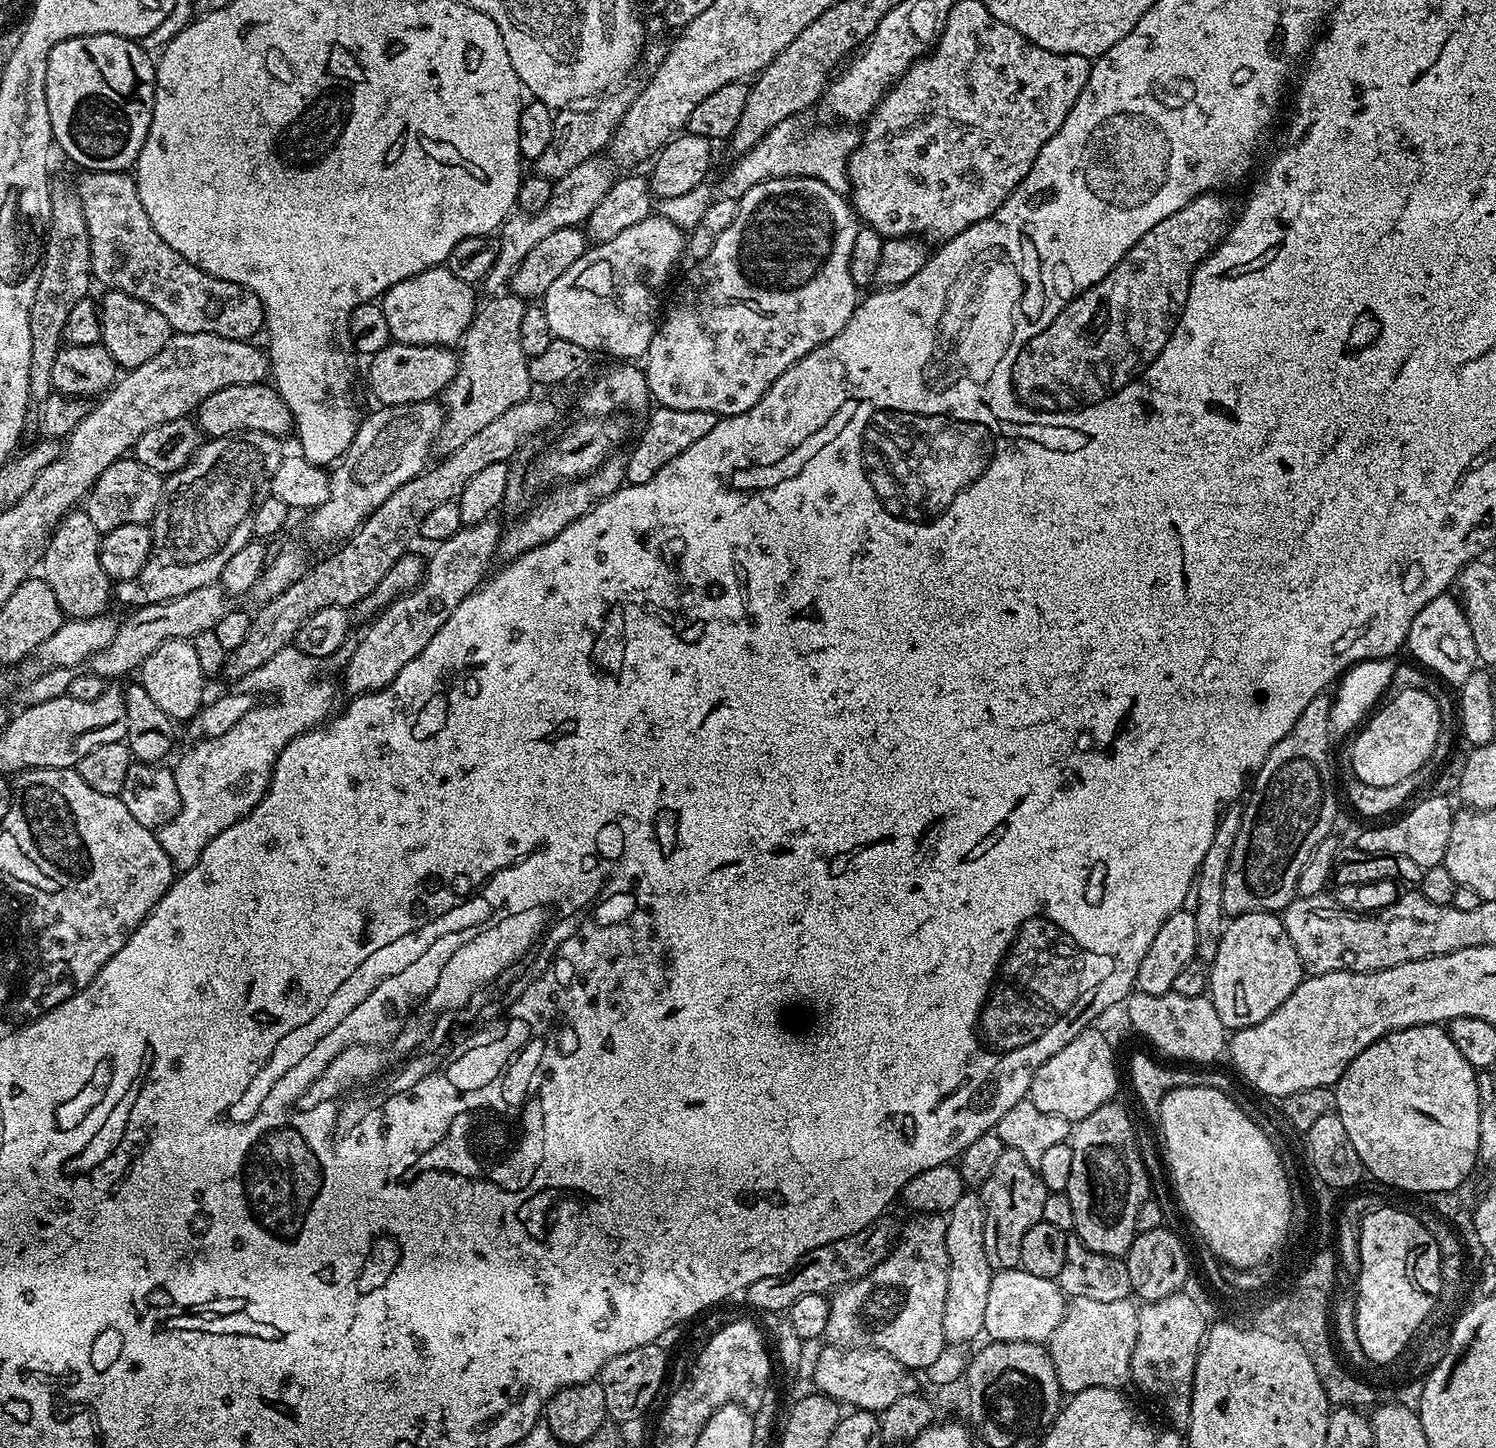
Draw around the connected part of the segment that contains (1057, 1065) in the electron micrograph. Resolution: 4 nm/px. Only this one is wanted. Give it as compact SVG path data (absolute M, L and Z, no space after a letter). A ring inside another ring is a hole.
M1089 1026L1082 1029L1078 1038L1066 1042L1066 1046L1058 1050L1058 1054L1046 1058L1046 1062L1038 1066L1038 1070L1032 1075L1027 1099L1032 1100L1034 1106L1038 1106L1038 1110L1043 1110L1046 1114L1058 1114L1070 1122L1075 1122L1086 1118L1086 1114L1094 1114L1098 1106L1113 1103L1117 1099L1116 1091L1119 1088L1120 1072L1116 1069L1116 1052L1112 1049L1111 1042L1096 1029L1096 1026Z

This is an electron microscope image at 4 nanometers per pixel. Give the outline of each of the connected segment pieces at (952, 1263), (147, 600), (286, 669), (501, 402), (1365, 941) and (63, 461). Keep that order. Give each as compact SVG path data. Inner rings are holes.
M966 1190L958 1202L946 1213L946 1254L948 1281L946 1282L946 1310L942 1310L942 1334L945 1345L968 1343L984 1332L986 1301L990 1294L993 1269L986 1258L986 1214L981 1193Z
M237 432L230 436L218 436L201 443L200 449L192 455L190 462L186 462L186 466L182 466L176 472L167 473L167 475L163 477L164 490L160 493L160 507L156 509L156 514L150 521L150 527L152 529L152 553L146 562L146 566L137 576L129 580L121 580L115 585L115 603L129 604L129 609L135 610L144 608L147 604L158 604L178 598L182 594L190 594L190 590L198 590L198 586L217 583L220 578L220 571L226 562L229 562L230 558L233 557L238 550L241 550L242 546L246 546L246 544L253 539L252 513L254 511L254 505L258 500L256 491L258 491L263 484L265 487L265 485L269 483L270 477L276 473L278 466L283 462L286 449L280 444L283 444L281 437L262 434L261 432Z
M295 646L278 650L274 658L270 658L262 666L245 676L242 684L249 693L273 692L277 700L273 704L257 703L230 730L221 736L209 736L201 739L197 748L192 748L177 764L174 764L176 781L178 782L178 798L180 799L180 812L170 822L166 822L158 829L162 850L170 858L173 869L177 873L190 870L194 862L202 854L202 850L222 830L234 826L244 816L249 816L254 806L260 804L260 799L272 781L272 771L282 754L282 750L296 736L308 732L329 719L332 708L332 684L328 680L316 680L316 671L320 668L321 661L315 656L307 656Z
M496 294L488 299L492 300L486 301L485 304L483 301L482 307L477 311L475 318L472 319L466 330L462 341L464 352L459 353L460 365L454 378L442 393L444 424L440 427L438 444L439 447L444 447L445 453L453 452L455 448L462 446L462 442L466 442L466 438L478 434L478 430L482 430L488 423L494 422L494 418L506 414L506 410L510 410L510 406L518 406L518 402L528 399L534 392L534 385L528 369L530 358L522 350L522 342L518 342L522 314L526 307L525 301L521 297L511 294Z
M1408 890L1400 904L1393 908L1384 908L1381 912L1356 918L1354 913L1347 912L1334 897L1328 895L1297 895L1282 912L1286 934L1298 954L1301 969L1308 976L1331 972L1377 972L1383 968L1414 962L1416 952L1400 952L1400 944L1412 936L1412 932L1404 932L1404 928L1412 928L1412 924L1416 924L1416 916L1420 916L1420 924L1428 924L1428 928L1436 924L1436 932L1440 932L1436 940L1444 944L1444 924L1448 924L1451 904L1440 906L1440 912L1432 912L1432 908L1438 906L1428 902L1428 916L1424 916L1424 912L1420 912L1420 904L1424 904L1426 898L1419 891ZM1436 916L1444 916L1444 920L1436 920Z
M205 332L173 335L150 362L125 371L107 390L105 400L85 413L67 435L66 447L60 456L42 471L42 490L54 496L59 494L75 504L83 501L102 470L115 460L127 457L132 445L150 426L185 419L195 413L205 398L226 386L265 383L270 376L268 353L254 345L246 340L231 340Z

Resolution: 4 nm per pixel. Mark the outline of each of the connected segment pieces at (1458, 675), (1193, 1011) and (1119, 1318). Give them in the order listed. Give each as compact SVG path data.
M1445 594L1434 598L1434 602L1426 602L1418 614L1414 614L1414 622L1410 622L1408 639L1406 641L1407 651L1412 651L1412 656L1424 668L1429 668L1436 676L1441 676L1448 684L1459 686L1470 678L1470 674L1477 671L1478 657L1474 644L1474 637L1471 634L1470 622L1467 621L1467 615L1464 613L1463 606L1455 595Z
M1136 990L1129 995L1126 1001L1128 1008L1128 1020L1132 1023L1132 1028L1140 1036L1145 1036L1154 1047L1160 1052L1165 1052L1168 1056L1173 1056L1173 1061L1191 1062L1196 1066L1208 1066L1211 1060L1216 1060L1226 1052L1226 1029L1222 1018L1218 1018L1218 1010L1214 1010L1211 999L1207 995L1186 998L1186 994L1177 992L1167 992L1166 994L1146 994Z
M1078 1298L1065 1307L1058 1330L1047 1342L1048 1357L1054 1362L1060 1391L1075 1394L1091 1387L1123 1389L1132 1371L1130 1358L1138 1338L1138 1308L1131 1299L1118 1302L1094 1302L1094 1298Z

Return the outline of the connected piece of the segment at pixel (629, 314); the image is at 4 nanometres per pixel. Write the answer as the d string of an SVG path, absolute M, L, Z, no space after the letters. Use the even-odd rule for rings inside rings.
M655 214L642 222L622 230L617 238L589 247L582 258L550 286L542 300L542 307L549 319L550 328L557 339L577 343L591 353L604 352L618 360L636 360L643 357L653 340L660 321L658 290L667 282L674 266L686 252L683 229L668 219Z

